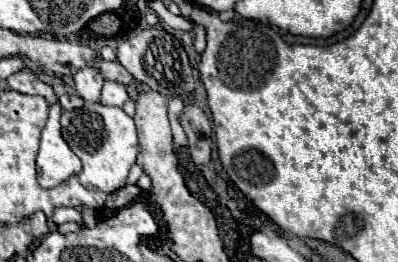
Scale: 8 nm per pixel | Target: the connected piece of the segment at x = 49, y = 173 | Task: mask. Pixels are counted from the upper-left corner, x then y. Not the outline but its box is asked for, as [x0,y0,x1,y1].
[37,103,81,189]

